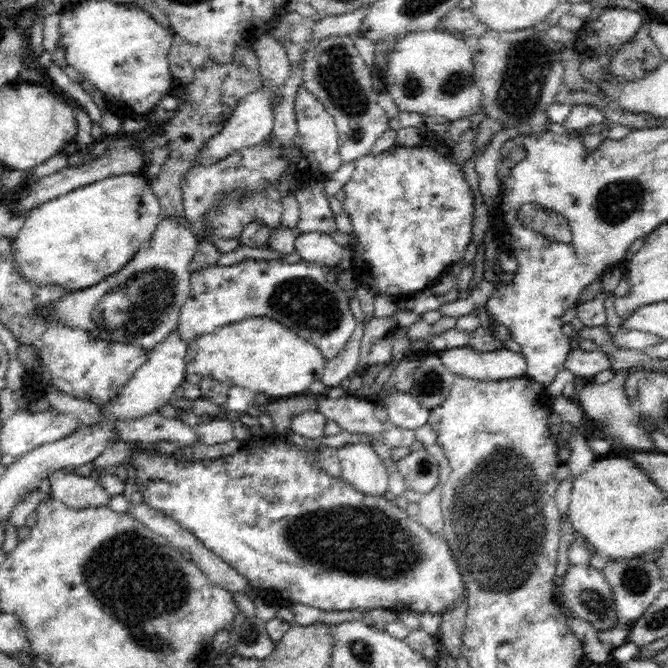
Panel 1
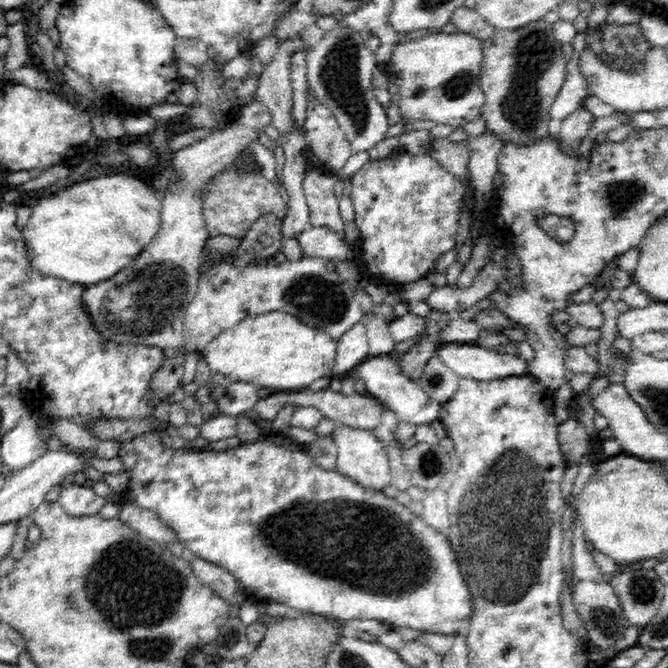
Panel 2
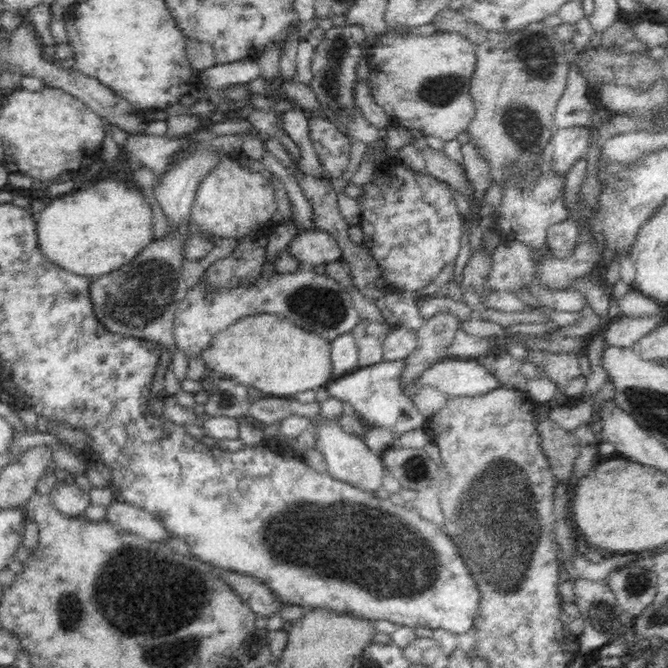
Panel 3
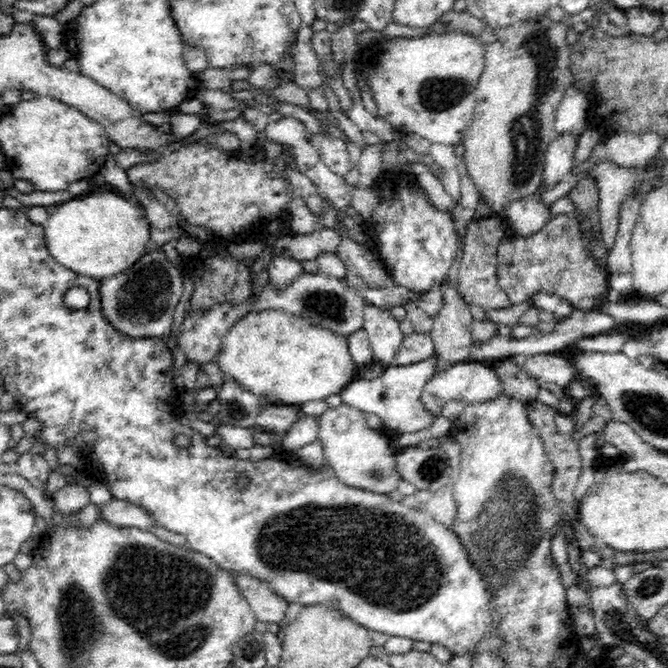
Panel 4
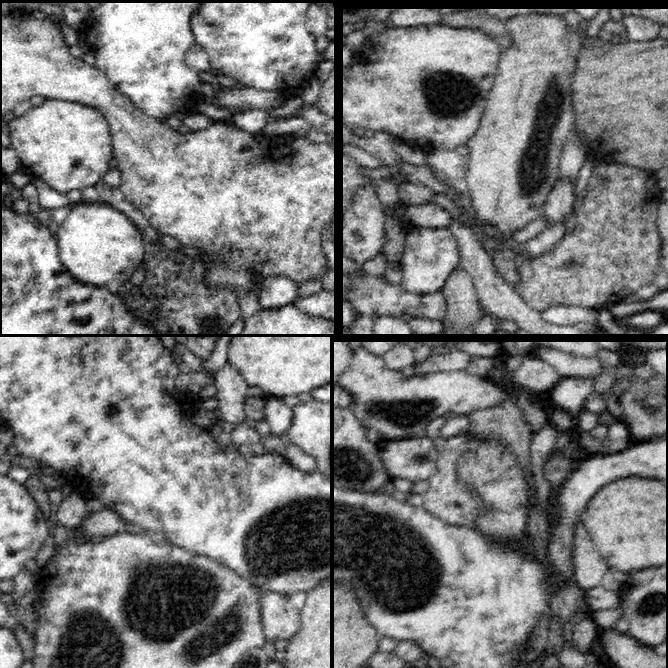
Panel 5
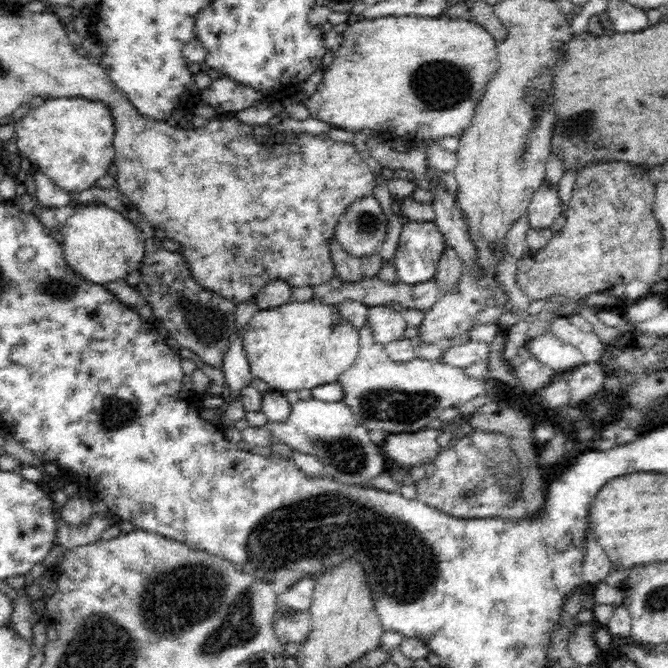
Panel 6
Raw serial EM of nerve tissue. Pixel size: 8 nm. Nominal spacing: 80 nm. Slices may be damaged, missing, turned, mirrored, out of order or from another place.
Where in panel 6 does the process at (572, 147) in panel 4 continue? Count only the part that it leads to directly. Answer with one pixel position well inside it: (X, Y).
(544, 209)

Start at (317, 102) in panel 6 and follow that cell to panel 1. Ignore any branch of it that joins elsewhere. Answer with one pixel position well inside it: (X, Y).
(432, 74)

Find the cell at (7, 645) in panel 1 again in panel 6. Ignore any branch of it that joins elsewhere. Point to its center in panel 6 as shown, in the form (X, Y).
(6, 655)

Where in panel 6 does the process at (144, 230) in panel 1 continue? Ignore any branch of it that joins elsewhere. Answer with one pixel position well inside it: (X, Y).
(100, 244)

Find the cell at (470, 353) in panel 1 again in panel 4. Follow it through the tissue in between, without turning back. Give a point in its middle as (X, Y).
(477, 382)

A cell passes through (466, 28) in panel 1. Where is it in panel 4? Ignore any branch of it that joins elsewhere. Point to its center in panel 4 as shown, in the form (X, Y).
(454, 22)

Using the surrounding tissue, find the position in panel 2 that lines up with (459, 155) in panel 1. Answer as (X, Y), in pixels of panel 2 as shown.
(458, 152)

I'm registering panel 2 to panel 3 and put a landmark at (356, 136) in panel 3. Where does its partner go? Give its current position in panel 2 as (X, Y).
(361, 133)

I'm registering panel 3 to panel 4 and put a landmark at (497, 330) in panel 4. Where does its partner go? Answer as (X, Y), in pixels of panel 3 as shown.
(493, 329)

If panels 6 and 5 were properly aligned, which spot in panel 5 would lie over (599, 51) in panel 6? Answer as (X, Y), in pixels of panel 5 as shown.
(608, 60)

